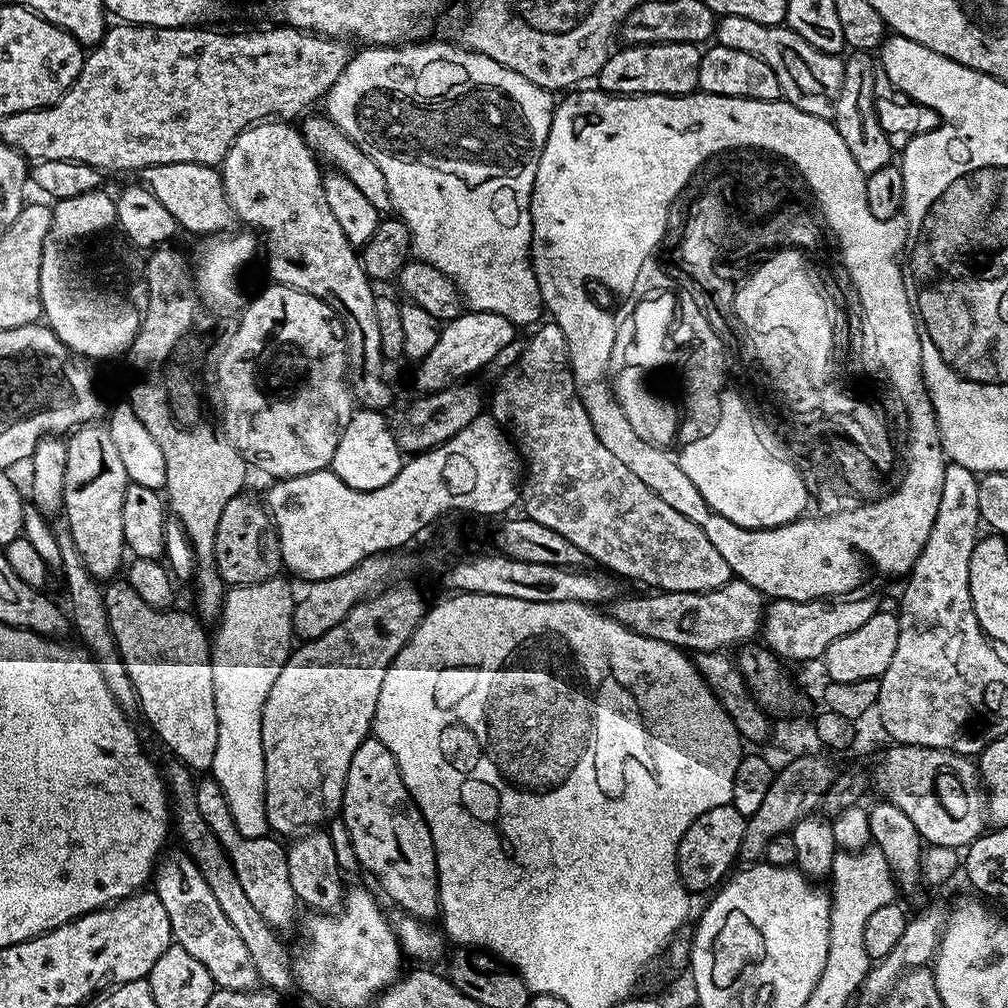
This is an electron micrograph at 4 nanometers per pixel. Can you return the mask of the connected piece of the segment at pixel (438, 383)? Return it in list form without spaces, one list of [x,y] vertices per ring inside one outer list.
[[[461,311],[459,316],[447,321],[441,327],[440,337],[434,350],[427,359],[419,361],[416,372],[416,384],[421,393],[440,392],[443,388],[467,381],[475,372],[480,372],[491,365],[498,352],[510,346],[510,342],[517,339],[518,332],[512,325],[513,321],[502,314],[493,312]]]

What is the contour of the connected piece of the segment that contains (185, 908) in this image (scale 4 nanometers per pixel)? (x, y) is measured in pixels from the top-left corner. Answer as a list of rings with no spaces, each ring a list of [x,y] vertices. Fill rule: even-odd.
[[[183,850],[170,852],[154,869],[154,891],[162,906],[166,906],[166,914],[170,914],[173,941],[182,950],[194,954],[194,958],[198,958],[198,962],[210,970],[210,978],[217,988],[249,992],[257,987],[258,970],[254,970],[254,962],[250,962],[250,954],[242,937],[238,935],[238,930],[234,930],[234,926],[230,926],[230,918],[222,914],[222,906],[218,906],[210,886],[206,886],[202,870],[198,870],[188,853]]]

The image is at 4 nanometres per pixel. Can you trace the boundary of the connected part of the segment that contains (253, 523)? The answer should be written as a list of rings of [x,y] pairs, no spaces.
[[[241,494],[226,502],[222,519],[218,521],[218,534],[214,534],[216,569],[225,585],[262,583],[281,571],[280,539],[268,515],[267,507],[249,494]]]

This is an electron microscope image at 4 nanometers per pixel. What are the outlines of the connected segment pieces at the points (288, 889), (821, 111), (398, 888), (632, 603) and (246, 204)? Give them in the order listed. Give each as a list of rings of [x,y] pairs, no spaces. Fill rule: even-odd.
[[[206,774],[203,779],[200,778],[197,781],[195,802],[198,803],[198,812],[202,815],[202,820],[206,822],[206,826],[210,826],[211,833],[218,838],[220,848],[234,866],[238,884],[245,891],[246,898],[253,903],[254,910],[257,910],[258,914],[261,914],[273,929],[281,934],[286,934],[296,920],[296,912],[300,910],[300,903],[290,883],[288,854],[285,845],[279,839],[269,835],[255,839],[244,838],[234,824],[232,812],[230,812],[221,786],[210,774]]]
[[[737,16],[717,19],[714,40],[730,50],[742,50],[742,54],[762,58],[762,62],[766,62],[766,66],[770,66],[778,78],[781,97],[798,106],[798,110],[823,120],[833,119],[836,96],[840,93],[844,73],[844,60],[840,56],[818,51],[810,46],[810,42],[806,42],[806,38],[798,38],[798,34],[787,26],[750,22],[750,18]]]
[[[363,740],[358,750],[354,750],[354,758],[350,758],[350,770],[344,783],[342,819],[346,830],[350,830],[357,865],[365,868],[374,879],[380,880],[385,894],[400,907],[397,909],[420,920],[435,921],[440,915],[440,891],[436,881],[436,851],[432,835],[423,814],[402,782],[394,754],[390,754],[380,740]]]
[[[733,578],[709,592],[662,592],[656,590],[648,595],[652,596],[621,594],[615,600],[608,601],[607,615],[612,616],[614,622],[626,626],[626,630],[630,630],[634,634],[642,634],[642,638],[654,638],[658,642],[666,642],[670,646],[687,650],[692,654],[732,650],[737,646],[743,646],[755,637],[752,636],[755,632],[757,635],[761,631],[764,623],[766,597],[764,593],[758,591],[754,586],[750,586],[745,580]]]
[[[276,118],[253,124],[251,128],[242,130],[238,138],[234,138],[230,150],[226,150],[226,158],[219,173],[237,221],[252,230],[260,227],[263,247],[264,244],[268,247],[268,272],[272,275],[271,279],[275,283],[288,284],[306,294],[317,296],[336,311],[344,326],[351,359],[360,363],[358,388],[364,391],[364,400],[368,403],[365,405],[372,410],[387,409],[387,404],[392,400],[393,365],[385,358],[382,338],[378,338],[377,293],[372,292],[373,281],[364,273],[357,249],[348,241],[346,234],[342,234],[342,226],[338,226],[334,210],[330,210],[326,203],[321,165],[316,152],[304,141],[301,129]]]

